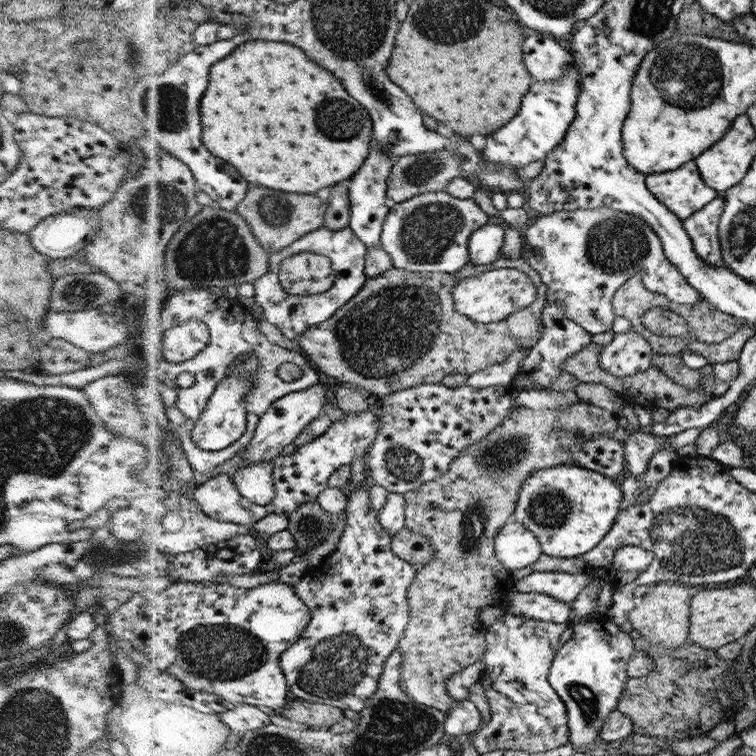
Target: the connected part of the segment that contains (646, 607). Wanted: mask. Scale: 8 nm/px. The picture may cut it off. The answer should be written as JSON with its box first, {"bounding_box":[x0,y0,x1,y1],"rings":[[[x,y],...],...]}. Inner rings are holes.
{"bounding_box":[621,584,695,650],"rings":[[[654,584],[652,590],[637,601],[637,606],[630,610],[627,620],[621,626],[628,630],[628,634],[636,631],[651,644],[676,650],[689,639],[691,599],[695,593],[694,587],[686,584]]]}

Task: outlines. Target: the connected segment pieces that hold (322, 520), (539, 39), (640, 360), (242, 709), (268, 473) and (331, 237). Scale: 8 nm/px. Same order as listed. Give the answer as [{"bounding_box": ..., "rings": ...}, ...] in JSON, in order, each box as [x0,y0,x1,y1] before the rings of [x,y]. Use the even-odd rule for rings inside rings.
[{"bounding_box":[290,501,335,556],"rings":[[[318,501],[306,502],[290,515],[292,534],[298,539],[297,553],[301,556],[322,544],[333,529],[335,516]]]},{"bounding_box":[524,35,573,81],"rings":[[[534,35],[524,38],[524,58],[528,58],[528,66],[532,66],[536,80],[552,81],[566,73],[573,54],[554,38]]]},{"bounding_box":[598,329,652,376],"rings":[[[633,329],[614,334],[598,358],[600,369],[614,376],[636,375],[652,367],[652,347]]]},{"bounding_box":[220,703,272,733],"rings":[[[240,703],[234,710],[220,714],[222,720],[236,733],[258,730],[272,724],[272,718],[261,707]]]},{"bounding_box":[235,464,278,506],"rings":[[[254,464],[235,472],[237,486],[252,502],[268,506],[278,497],[276,464]]]},{"bounding_box":[254,226,369,340],"rings":[[[350,226],[344,230],[329,230],[320,228],[304,236],[278,253],[272,254],[271,272],[259,278],[254,283],[255,299],[264,310],[265,317],[280,327],[280,331],[288,338],[298,340],[311,326],[330,320],[338,310],[348,304],[366,286],[368,282],[367,257],[369,246],[358,236],[358,233]],[[314,252],[328,256],[333,261],[334,269],[338,273],[338,280],[332,289],[322,294],[310,296],[294,295],[284,289],[281,281],[282,266],[284,260],[303,254]]]}]

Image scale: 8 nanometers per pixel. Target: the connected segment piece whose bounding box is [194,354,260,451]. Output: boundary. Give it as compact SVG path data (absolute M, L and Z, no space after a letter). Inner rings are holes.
M254 354L242 356L234 366L234 372L218 386L207 410L196 423L194 442L207 451L224 451L237 447L239 440L248 432L248 410L245 406L246 395L258 385L260 358Z

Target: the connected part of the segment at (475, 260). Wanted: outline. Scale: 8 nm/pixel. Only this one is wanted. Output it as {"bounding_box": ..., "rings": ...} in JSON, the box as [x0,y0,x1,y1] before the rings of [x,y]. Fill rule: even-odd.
{"bounding_box":[469,220,507,264],"rings":[[[495,220],[482,229],[471,234],[469,250],[469,264],[490,264],[501,255],[504,244],[504,228],[507,226],[502,220]]]}

